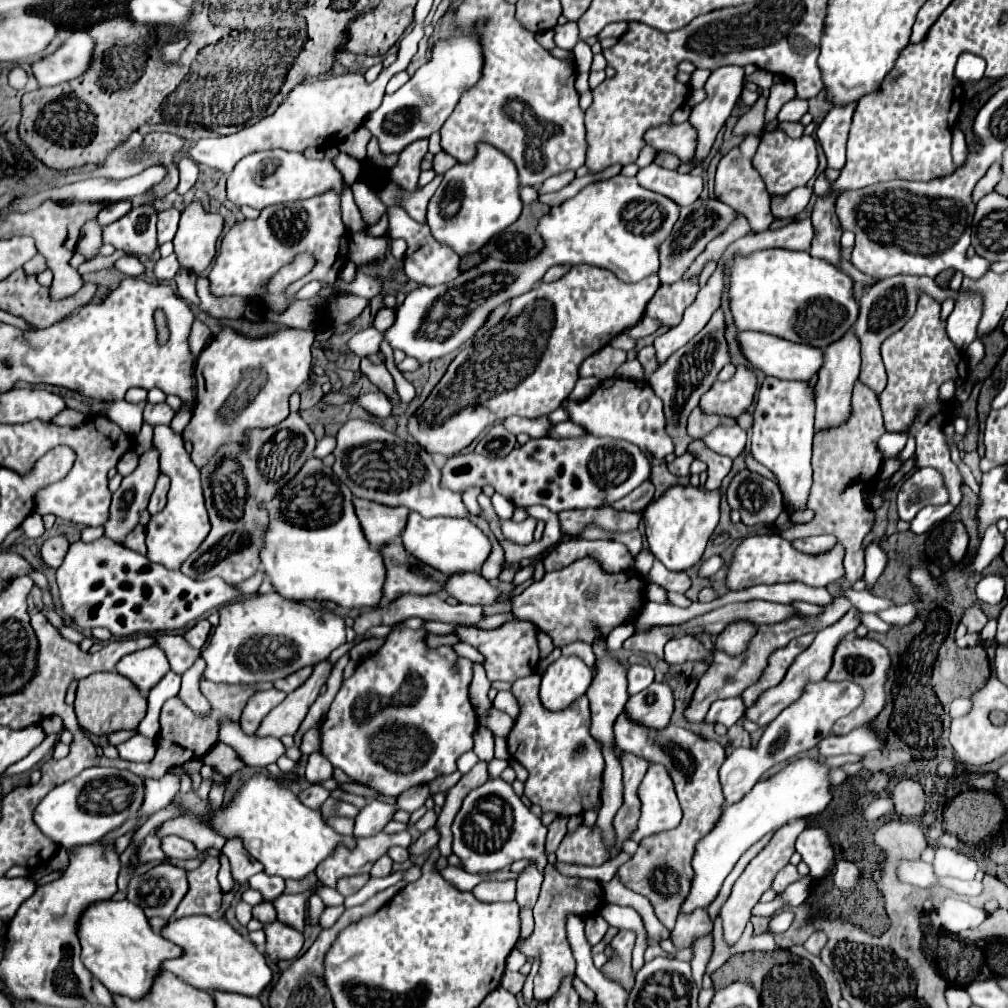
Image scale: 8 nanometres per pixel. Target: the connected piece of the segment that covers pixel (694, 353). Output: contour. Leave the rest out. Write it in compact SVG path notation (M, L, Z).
M719 308L711 320L707 322L707 326L697 334L697 338L693 338L691 342L687 342L679 352L675 352L661 368L657 368L647 382L651 384L651 388L655 390L657 396L661 396L663 404L665 404L665 416L669 422L669 434L675 440L675 454L681 456L685 454L687 446L693 442L687 436L687 418L691 414L691 410L699 404L699 398L709 390L709 386L715 382L719 370L731 362L731 354L729 354L729 344L725 340L725 314Z

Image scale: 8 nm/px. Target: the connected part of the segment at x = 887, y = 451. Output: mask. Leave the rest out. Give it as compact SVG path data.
M885 432L881 436L881 442L879 442L879 452L881 452L881 458L883 460L889 460L889 458L895 458L903 448L905 448L905 442L907 442L907 436L903 434L889 434Z

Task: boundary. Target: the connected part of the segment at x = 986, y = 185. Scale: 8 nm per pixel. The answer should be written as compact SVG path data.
M993 164L993 166L989 168L989 172L985 174L985 178L981 178L981 180L977 182L977 186L975 186L975 190L973 190L973 200L979 202L985 194L993 192L995 186L997 186L997 182L999 182L1001 178L1003 178L1003 176L1001 176L1001 164Z

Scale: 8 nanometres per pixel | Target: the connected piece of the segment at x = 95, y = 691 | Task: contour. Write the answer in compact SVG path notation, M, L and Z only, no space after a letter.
M101 672L101 674L91 674L87 678L81 678L75 692L77 722L83 730L91 734L105 736L117 730L135 730L141 718L145 716L145 708L147 708L147 698L135 688L131 680L119 676L117 672Z

